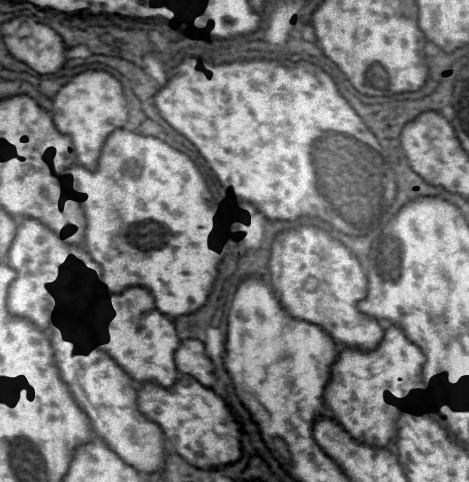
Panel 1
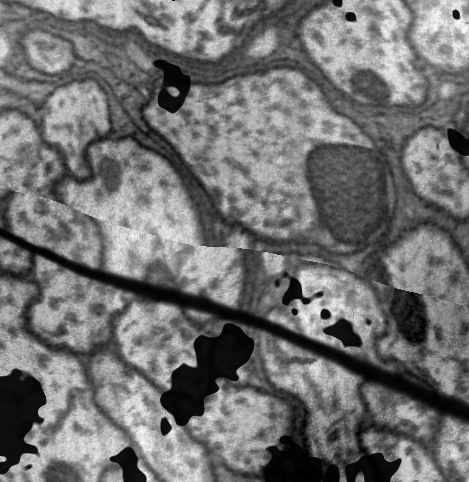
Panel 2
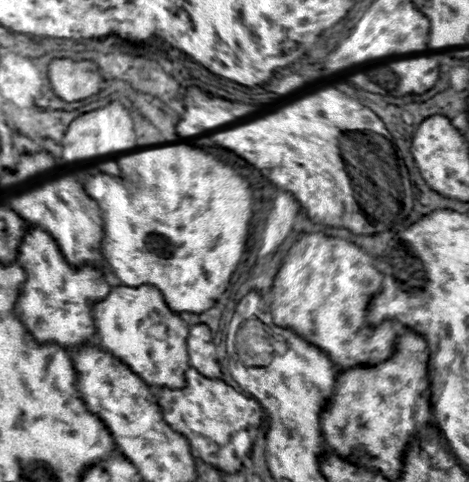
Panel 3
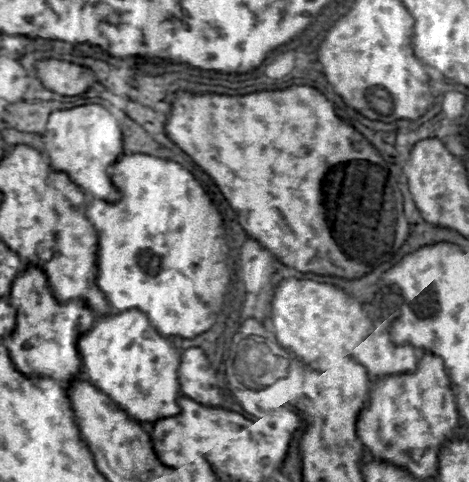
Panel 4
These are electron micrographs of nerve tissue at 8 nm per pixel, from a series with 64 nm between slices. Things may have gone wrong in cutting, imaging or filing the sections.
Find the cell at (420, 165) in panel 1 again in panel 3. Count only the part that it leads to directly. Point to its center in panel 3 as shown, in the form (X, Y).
(441, 156)

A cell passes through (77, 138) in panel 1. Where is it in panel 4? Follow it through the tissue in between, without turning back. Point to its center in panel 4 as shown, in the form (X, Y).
(82, 142)

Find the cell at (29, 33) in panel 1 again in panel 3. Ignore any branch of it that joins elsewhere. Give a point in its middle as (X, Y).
(71, 80)

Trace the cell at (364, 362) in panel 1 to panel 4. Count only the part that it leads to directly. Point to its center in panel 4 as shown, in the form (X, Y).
(411, 416)

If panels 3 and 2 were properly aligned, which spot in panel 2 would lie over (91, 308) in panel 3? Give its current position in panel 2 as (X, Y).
(109, 328)

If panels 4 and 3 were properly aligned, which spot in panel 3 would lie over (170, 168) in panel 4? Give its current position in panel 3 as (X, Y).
(187, 153)

